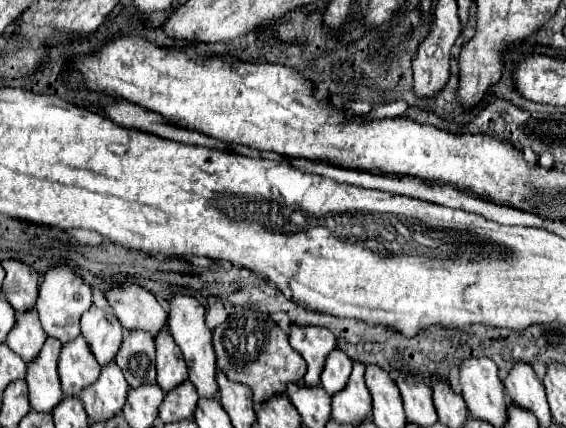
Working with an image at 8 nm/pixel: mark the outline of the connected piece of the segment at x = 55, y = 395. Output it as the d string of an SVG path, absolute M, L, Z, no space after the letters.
M48 338L38 356L28 364L26 382L30 392L30 406L38 412L50 412L64 398L56 368L60 348L62 344L58 338Z

